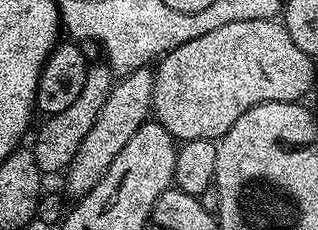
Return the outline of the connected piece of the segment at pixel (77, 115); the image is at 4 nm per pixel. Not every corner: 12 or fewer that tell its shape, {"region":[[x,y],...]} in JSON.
{"region":[[87,69],[81,94],[44,119],[29,148],[40,173],[62,173],[89,134],[116,77]]}

